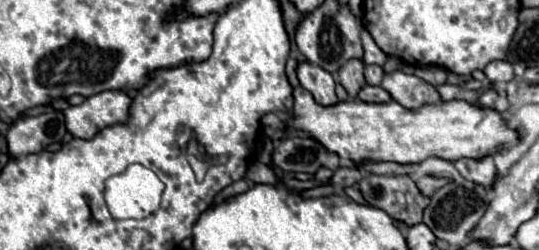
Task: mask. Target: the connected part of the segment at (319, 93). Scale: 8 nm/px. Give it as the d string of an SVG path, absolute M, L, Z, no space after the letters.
M310 62L298 64L298 80L320 106L334 106L338 102L334 94L334 78L320 66L314 66Z

